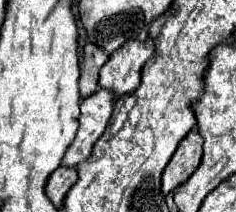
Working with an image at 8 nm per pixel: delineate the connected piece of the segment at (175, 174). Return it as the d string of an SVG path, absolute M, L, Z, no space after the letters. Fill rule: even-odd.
M190 131L182 143L178 145L176 153L172 155L170 163L162 173L162 193L168 195L176 187L180 187L200 165L202 157L202 137L196 131Z

